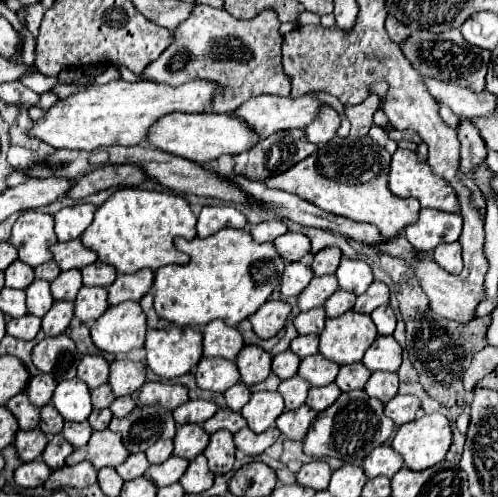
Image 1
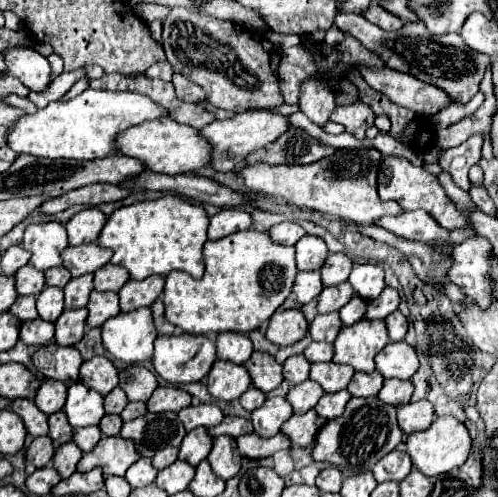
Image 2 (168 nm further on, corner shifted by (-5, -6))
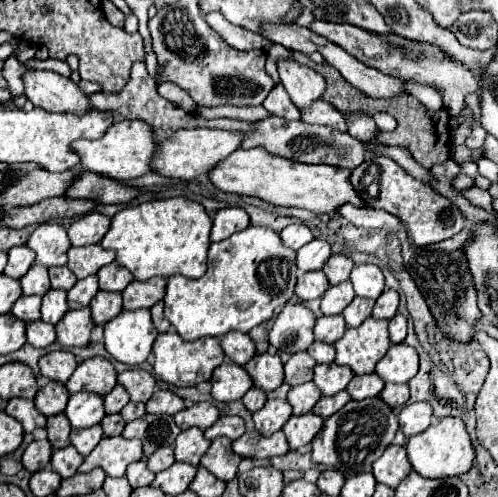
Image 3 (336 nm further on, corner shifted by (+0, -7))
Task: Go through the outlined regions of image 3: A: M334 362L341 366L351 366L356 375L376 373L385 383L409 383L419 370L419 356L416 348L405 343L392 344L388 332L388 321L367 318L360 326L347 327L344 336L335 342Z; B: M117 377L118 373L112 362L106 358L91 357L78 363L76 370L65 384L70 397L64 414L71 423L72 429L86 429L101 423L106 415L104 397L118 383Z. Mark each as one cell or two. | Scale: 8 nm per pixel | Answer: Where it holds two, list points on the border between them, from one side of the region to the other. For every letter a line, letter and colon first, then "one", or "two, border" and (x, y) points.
A: two, border (392, 344), (375, 364), (375, 372)
B: two, border (70, 394), (88, 391), (100, 394), (103, 397)

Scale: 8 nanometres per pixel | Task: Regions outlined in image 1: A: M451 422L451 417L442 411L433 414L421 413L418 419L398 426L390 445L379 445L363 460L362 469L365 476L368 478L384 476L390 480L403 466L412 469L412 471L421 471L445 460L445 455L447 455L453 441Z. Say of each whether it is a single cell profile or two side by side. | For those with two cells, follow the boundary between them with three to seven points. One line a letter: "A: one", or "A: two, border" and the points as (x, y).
A: two, border (390, 443), (402, 458), (404, 465)

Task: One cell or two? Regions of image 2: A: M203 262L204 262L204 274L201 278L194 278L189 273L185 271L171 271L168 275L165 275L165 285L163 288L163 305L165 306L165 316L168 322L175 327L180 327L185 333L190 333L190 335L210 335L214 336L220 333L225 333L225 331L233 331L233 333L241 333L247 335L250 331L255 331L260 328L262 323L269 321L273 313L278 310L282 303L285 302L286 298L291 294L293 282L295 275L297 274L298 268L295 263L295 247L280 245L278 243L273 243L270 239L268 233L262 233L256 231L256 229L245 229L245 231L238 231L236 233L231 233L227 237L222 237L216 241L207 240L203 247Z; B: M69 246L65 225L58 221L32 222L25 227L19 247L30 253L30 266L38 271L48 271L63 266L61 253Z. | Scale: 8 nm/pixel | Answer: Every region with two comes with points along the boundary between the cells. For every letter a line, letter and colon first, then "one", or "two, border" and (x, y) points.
A: one
B: one

